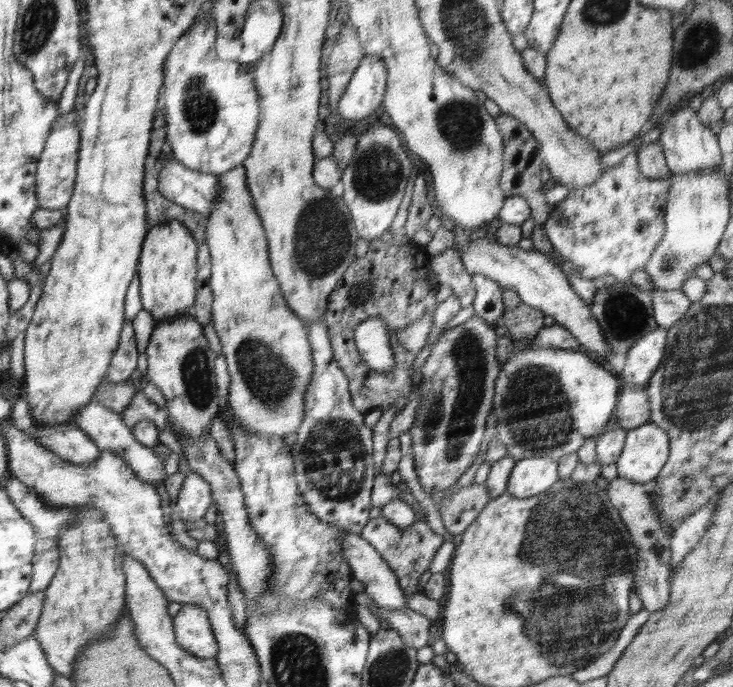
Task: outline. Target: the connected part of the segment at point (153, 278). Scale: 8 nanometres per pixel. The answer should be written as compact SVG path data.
M180 218L172 219L162 224L156 224L147 230L147 235L142 242L142 248L137 266L139 280L139 293L144 310L149 312L154 322L176 318L180 314L189 314L196 302L196 274L197 274L198 244L189 230L182 224Z

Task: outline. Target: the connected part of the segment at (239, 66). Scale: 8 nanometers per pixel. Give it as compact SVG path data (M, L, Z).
M212 19L194 22L172 46L164 66L161 102L166 120L166 147L172 150L172 157L184 166L203 173L219 175L227 173L246 160L256 130L260 124L260 95L254 85L255 63L226 62L217 57L215 50L216 25Z

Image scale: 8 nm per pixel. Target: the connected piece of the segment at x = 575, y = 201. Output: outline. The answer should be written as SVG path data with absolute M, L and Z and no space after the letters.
M629 153L620 163L608 167L596 182L589 186L570 189L566 199L554 206L545 222L546 236L558 251L561 260L572 262L572 271L582 278L595 279L611 274L616 281L629 283L636 270L644 270L646 261L654 253L665 231L665 206L672 187L672 178L646 178L639 169L637 154Z

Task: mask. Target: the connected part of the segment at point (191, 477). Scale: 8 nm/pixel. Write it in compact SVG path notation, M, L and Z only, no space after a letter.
M189 473L173 501L178 515L183 521L201 520L212 503L211 494L210 484L203 477Z

